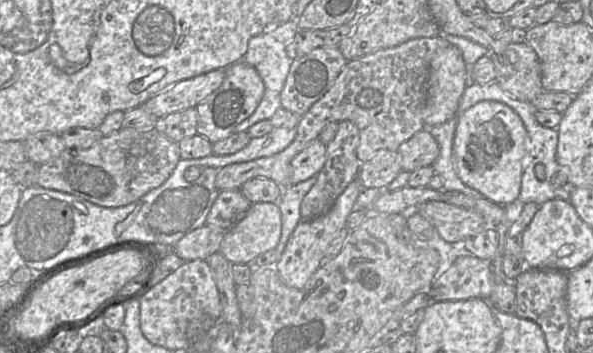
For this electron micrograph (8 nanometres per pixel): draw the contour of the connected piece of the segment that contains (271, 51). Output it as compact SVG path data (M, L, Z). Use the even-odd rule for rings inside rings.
M291 19L284 24L272 26L262 34L249 40L247 52L240 62L245 62L257 70L264 83L264 94L253 114L235 128L235 133L247 131L259 121L270 120L281 107L281 91L292 62L286 53L286 46L298 30L297 19Z

